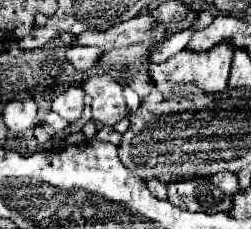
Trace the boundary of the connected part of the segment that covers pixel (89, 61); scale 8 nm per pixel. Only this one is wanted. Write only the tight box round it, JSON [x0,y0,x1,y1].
[66,46,102,72]

